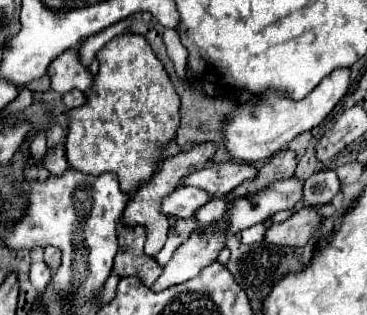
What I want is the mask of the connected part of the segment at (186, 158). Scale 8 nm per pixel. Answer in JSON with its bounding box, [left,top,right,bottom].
[123,142,215,256]

